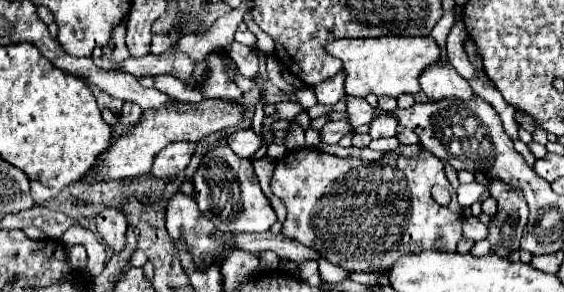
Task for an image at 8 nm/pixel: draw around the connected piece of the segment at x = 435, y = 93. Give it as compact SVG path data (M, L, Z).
M433 64L419 76L421 90L431 98L431 100L441 100L441 98L461 98L469 100L473 96L473 90L465 78L457 74L457 70L451 64Z

